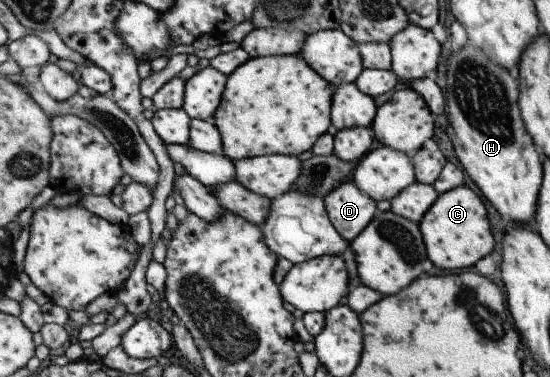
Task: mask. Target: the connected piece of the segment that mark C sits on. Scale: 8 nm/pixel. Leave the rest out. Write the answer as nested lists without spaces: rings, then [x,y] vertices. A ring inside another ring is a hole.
[[[464,184],[437,195],[435,202],[417,224],[426,257],[433,266],[439,270],[463,270],[487,256],[495,242],[491,237],[486,214],[479,196]]]

